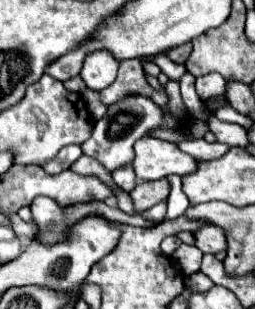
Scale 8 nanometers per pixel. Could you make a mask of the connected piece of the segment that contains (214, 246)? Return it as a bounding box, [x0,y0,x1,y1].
[195,226,227,254]

